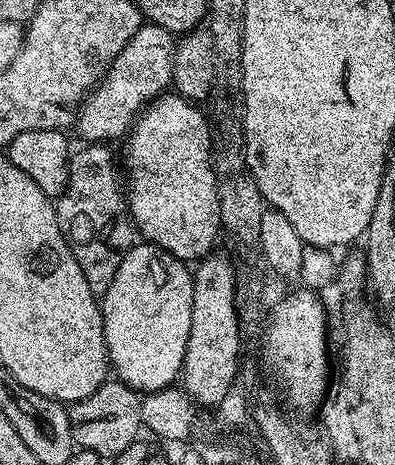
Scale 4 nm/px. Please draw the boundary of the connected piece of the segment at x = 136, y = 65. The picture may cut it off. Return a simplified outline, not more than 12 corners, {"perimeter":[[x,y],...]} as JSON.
{"perimeter":[[140,26],[79,107],[84,143],[122,139],[172,85],[176,35]]}

